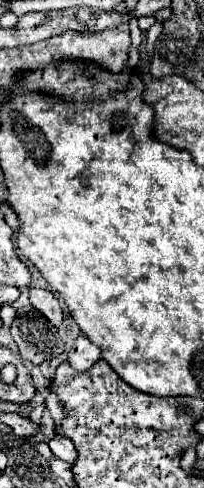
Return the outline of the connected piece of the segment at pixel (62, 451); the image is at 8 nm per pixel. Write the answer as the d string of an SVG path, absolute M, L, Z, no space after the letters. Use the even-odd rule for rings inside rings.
M53 436L51 440L49 440L49 448L51 448L51 452L57 456L57 458L61 458L61 460L65 460L65 462L69 462L69 464L73 464L73 460L77 460L77 452L75 452L75 446L71 444L71 440L67 440L67 436Z

